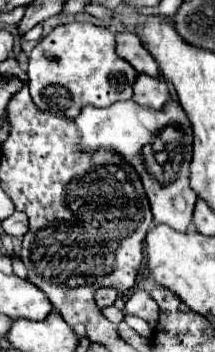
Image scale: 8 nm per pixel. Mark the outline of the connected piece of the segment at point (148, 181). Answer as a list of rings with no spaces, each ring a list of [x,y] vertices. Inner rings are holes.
[[[171,99],[161,111],[143,107],[129,101],[113,103],[111,107],[83,107],[83,111],[75,117],[75,125],[79,129],[79,149],[85,153],[93,153],[99,149],[115,151],[123,159],[135,167],[145,193],[151,203],[151,211],[155,223],[165,223],[177,231],[187,231],[191,227],[193,207],[197,201],[197,193],[189,187],[189,163],[191,163],[191,127],[181,105]],[[165,127],[177,127],[181,131],[181,139],[173,143],[165,143],[161,151],[153,151],[151,143],[155,143],[157,135]]]

